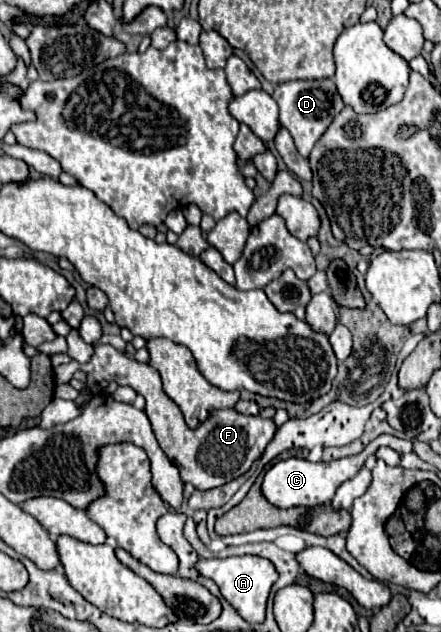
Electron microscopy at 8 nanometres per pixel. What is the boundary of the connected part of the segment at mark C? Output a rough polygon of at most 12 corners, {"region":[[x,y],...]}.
{"region":[[382,434],[329,463],[289,457],[263,477],[281,509],[329,503],[381,445],[411,453],[411,441]]}

